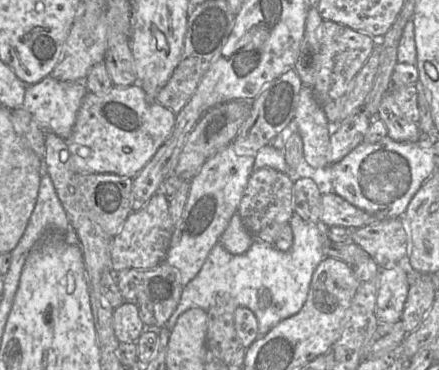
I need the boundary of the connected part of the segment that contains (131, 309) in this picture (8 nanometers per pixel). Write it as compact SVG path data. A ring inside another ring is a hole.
M124 302L113 311L113 330L120 343L135 342L145 329L136 303Z

